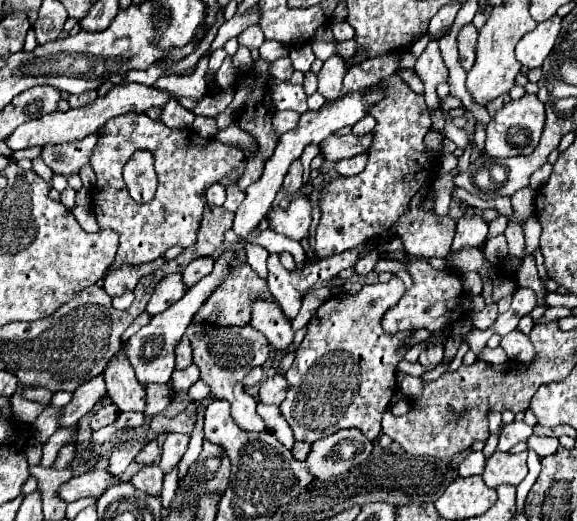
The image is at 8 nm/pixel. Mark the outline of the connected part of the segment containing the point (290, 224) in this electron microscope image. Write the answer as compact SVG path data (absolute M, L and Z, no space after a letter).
M299 194L297 198L291 200L289 208L279 208L273 206L267 212L267 222L269 222L269 230L283 234L287 238L293 240L301 240L301 238L309 238L309 226L311 226L311 202L307 194Z

